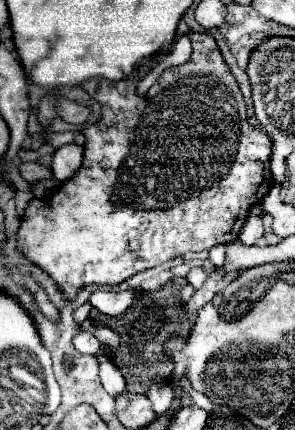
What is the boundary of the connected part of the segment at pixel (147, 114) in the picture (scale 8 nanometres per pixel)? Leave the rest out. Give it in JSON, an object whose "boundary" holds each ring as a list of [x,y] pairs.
{"boundary":[[[181,20],[179,26],[177,26],[177,38],[183,36],[183,34],[189,36],[191,44],[193,44],[191,60],[185,62],[183,66],[173,66],[173,68],[163,70],[159,80],[149,88],[149,92],[145,96],[137,96],[137,92],[135,92],[137,80],[135,78],[125,78],[125,80],[119,80],[119,82],[105,80],[105,78],[91,78],[91,80],[85,80],[81,84],[81,88],[101,104],[101,120],[83,128],[83,134],[85,134],[83,164],[69,180],[65,180],[59,186],[59,190],[47,202],[41,200],[41,198],[33,198],[29,202],[27,210],[25,210],[25,216],[21,220],[21,228],[17,232],[17,250],[23,256],[27,256],[29,260],[33,260],[39,268],[43,268],[57,282],[57,286],[63,290],[63,294],[67,294],[67,298],[75,298],[75,294],[87,284],[115,286],[115,284],[121,284],[123,280],[127,280],[129,276],[133,276],[141,270],[155,268],[155,266],[159,266],[163,262],[169,262],[177,256],[183,256],[191,250],[199,252],[199,250],[209,250],[217,244],[235,242],[239,238],[243,222],[249,216],[249,208],[253,204],[259,204],[263,200],[263,196],[273,186],[271,168],[269,168],[271,138],[263,130],[259,130],[259,128],[255,128],[247,122],[247,104],[243,100],[239,84],[235,82],[229,66],[225,64],[225,60],[219,52],[219,46],[217,46],[215,38],[211,34],[191,32],[189,26]]]}

